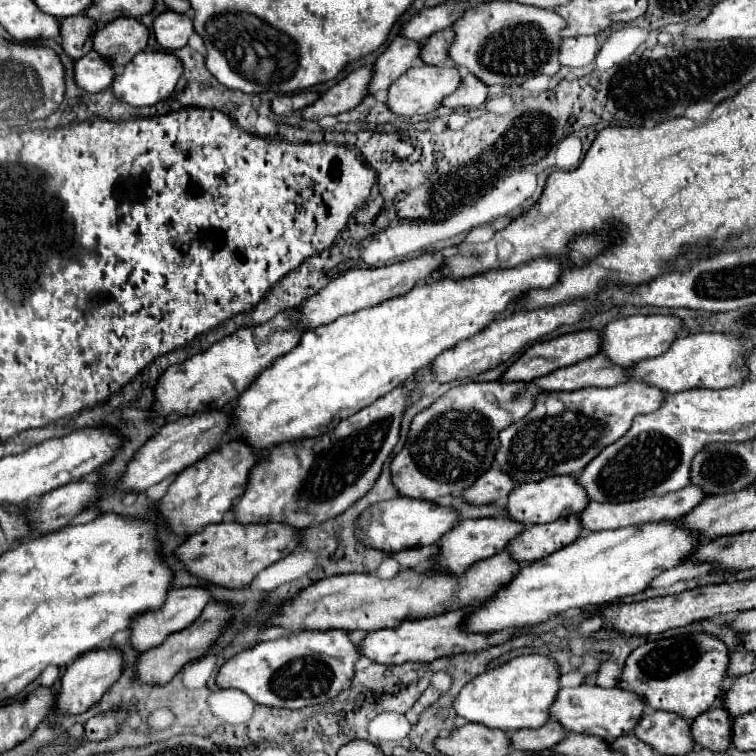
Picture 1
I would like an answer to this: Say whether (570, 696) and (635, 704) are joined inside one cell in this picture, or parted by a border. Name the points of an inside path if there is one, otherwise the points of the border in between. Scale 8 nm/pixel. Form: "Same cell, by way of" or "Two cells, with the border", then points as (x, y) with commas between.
Same cell, by way of (602, 710)

